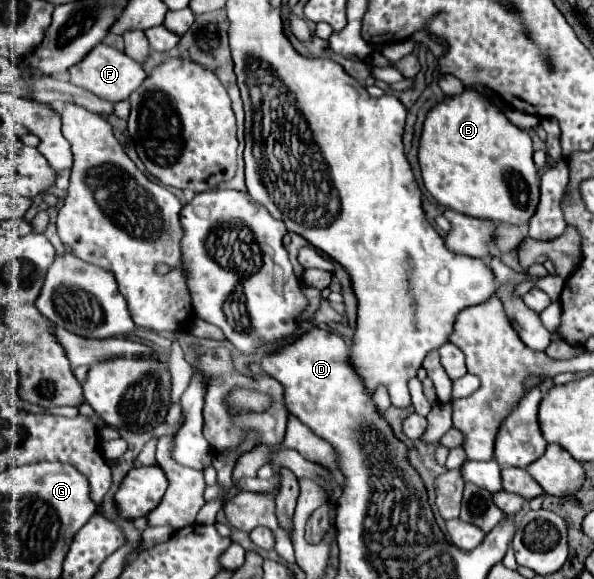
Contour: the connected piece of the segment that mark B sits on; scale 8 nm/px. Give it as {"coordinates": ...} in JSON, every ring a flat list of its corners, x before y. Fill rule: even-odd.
{"coordinates":[[466,90,428,112,418,160,426,190,444,208,514,226,530,222,536,212,540,184,532,160,532,140,480,92]]}

